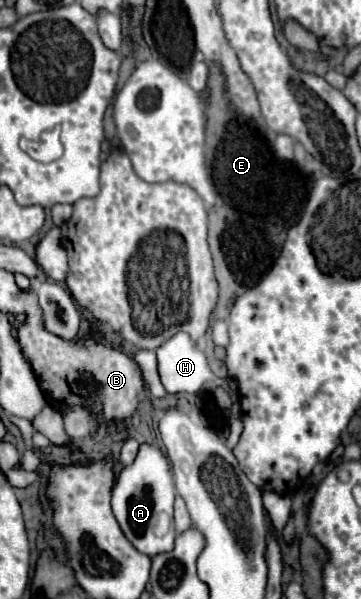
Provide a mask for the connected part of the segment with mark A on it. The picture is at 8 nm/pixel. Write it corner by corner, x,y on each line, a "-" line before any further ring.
142,442
132,464
124,466
116,476
112,488
112,512
132,546
146,554
156,556
160,552
170,552
174,548
176,530
172,524
172,504
174,504
174,480
168,458
158,446

